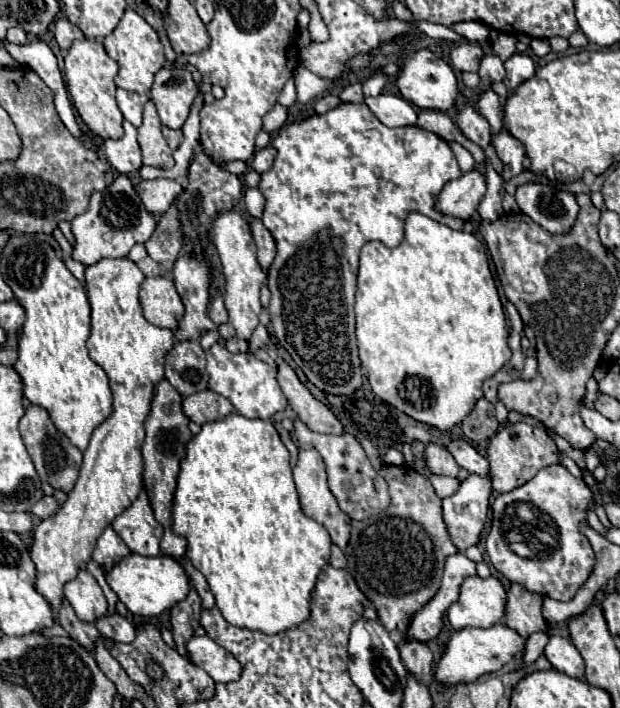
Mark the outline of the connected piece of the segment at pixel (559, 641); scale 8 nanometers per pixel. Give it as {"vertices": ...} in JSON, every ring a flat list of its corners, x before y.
{"vertices":[[559,635,551,637,545,647,545,657,557,671,563,671,575,679,583,679,585,661,567,637,559,637]]}

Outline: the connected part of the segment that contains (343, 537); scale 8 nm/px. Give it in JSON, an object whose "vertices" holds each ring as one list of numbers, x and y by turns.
{"vertices":[[299,447,299,459,297,459,297,465,293,469,293,479,295,479,295,485,297,485,297,491,299,491,305,515,309,515,317,523,321,523,329,531,331,541,335,545,339,545,341,549,345,549,347,541,349,541,349,531,351,531,349,523,351,523,351,519,339,509,335,497,331,495,331,489,327,485,325,463,323,463,323,459,319,457,319,453,315,449,303,449,303,447]]}

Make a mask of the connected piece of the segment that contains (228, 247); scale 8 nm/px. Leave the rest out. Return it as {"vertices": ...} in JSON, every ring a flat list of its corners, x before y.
{"vertices":[[223,209,215,217,211,225,211,239,213,245,219,253,223,273,225,273,225,309,229,313,229,323,237,331,239,339,249,341,251,333,259,325,259,313,261,313,261,303,259,303,259,289,265,281,265,271,257,263,257,251,255,251,255,241,249,231,247,219,237,213,235,209]]}

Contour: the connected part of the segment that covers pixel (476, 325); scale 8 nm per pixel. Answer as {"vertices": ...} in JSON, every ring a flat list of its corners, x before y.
{"vertices":[[409,213,407,225,405,225,405,239,399,247,389,249,379,241,371,241,361,249,361,263,359,263,359,281,357,281,357,303,355,303,355,315,357,315,357,339,359,339,359,357,363,361,363,367,367,371,367,379,371,383,371,389,375,395,379,395,385,403,397,407,399,411,407,413,415,421,433,425,441,431,447,431,455,425,459,425,475,407,475,403,483,397,483,381,493,377,509,359,511,359,511,349,509,349,507,338,509,329,503,313,503,305,499,301,499,293,489,269,487,261,487,251,483,243,465,231,455,231,439,221,433,221,431,217,423,213]]}

